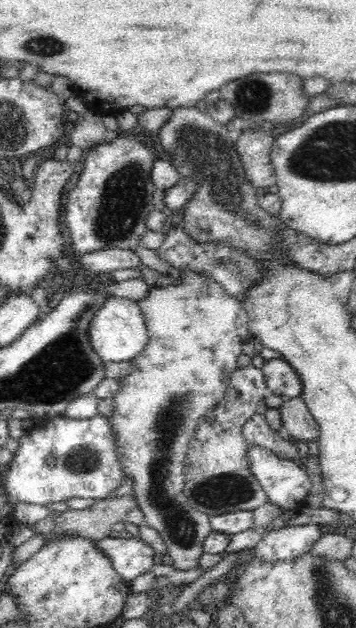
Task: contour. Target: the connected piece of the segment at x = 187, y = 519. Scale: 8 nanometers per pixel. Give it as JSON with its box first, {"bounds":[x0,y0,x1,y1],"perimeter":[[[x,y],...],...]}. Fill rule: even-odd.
{"bounds":[107,268,251,571],"perimeter":[[[180,268],[180,271],[182,275],[175,278],[175,284],[151,286],[148,295],[137,300],[148,328],[148,347],[131,360],[136,371],[119,378],[120,391],[112,397],[114,407],[107,418],[115,435],[115,450],[122,462],[123,478],[132,480],[134,499],[143,513],[142,524],[160,533],[172,559],[172,567],[186,571],[198,567],[204,538],[212,532],[209,515],[190,509],[187,497],[182,493],[186,449],[200,419],[208,416],[224,399],[232,373],[239,369],[237,363],[242,346],[251,336],[245,307],[226,293],[224,286],[194,269]]]}

